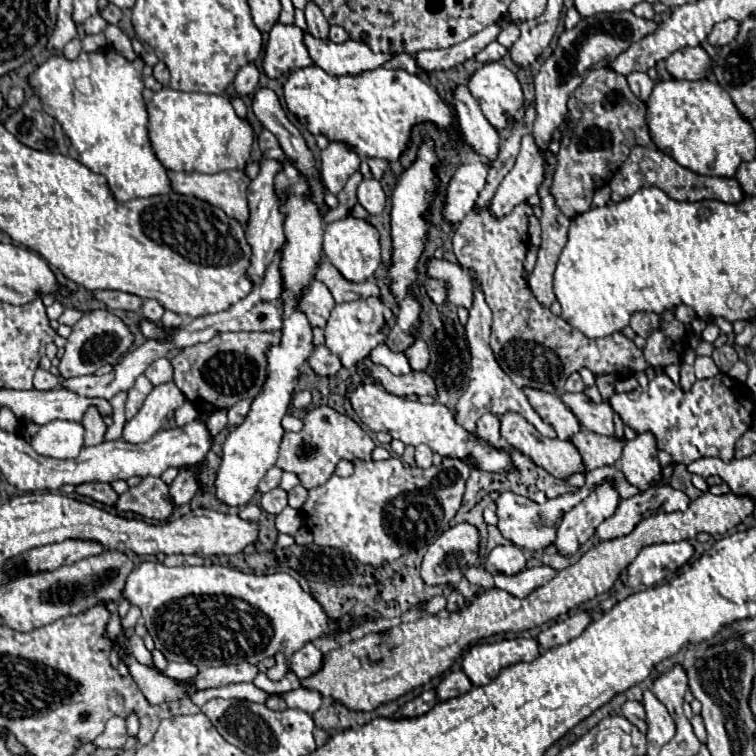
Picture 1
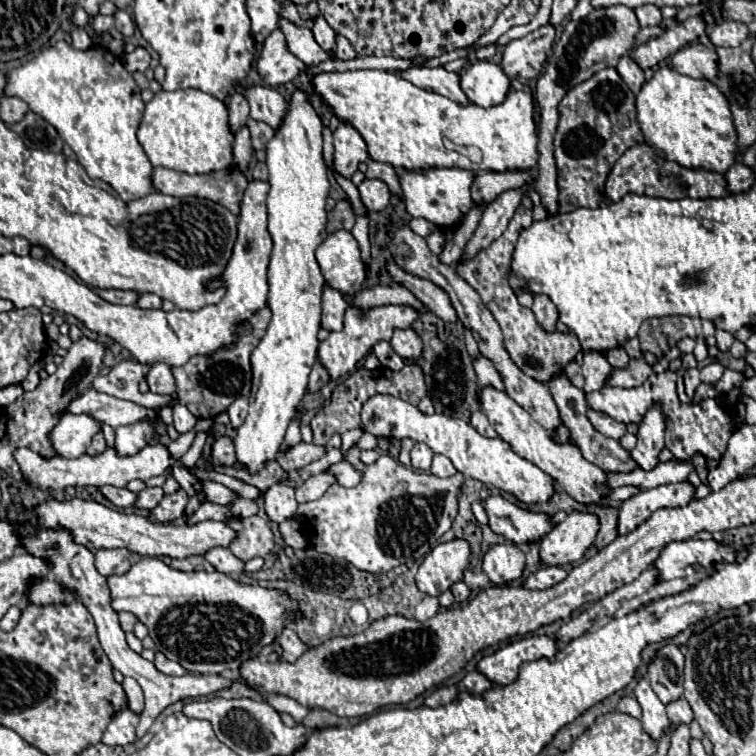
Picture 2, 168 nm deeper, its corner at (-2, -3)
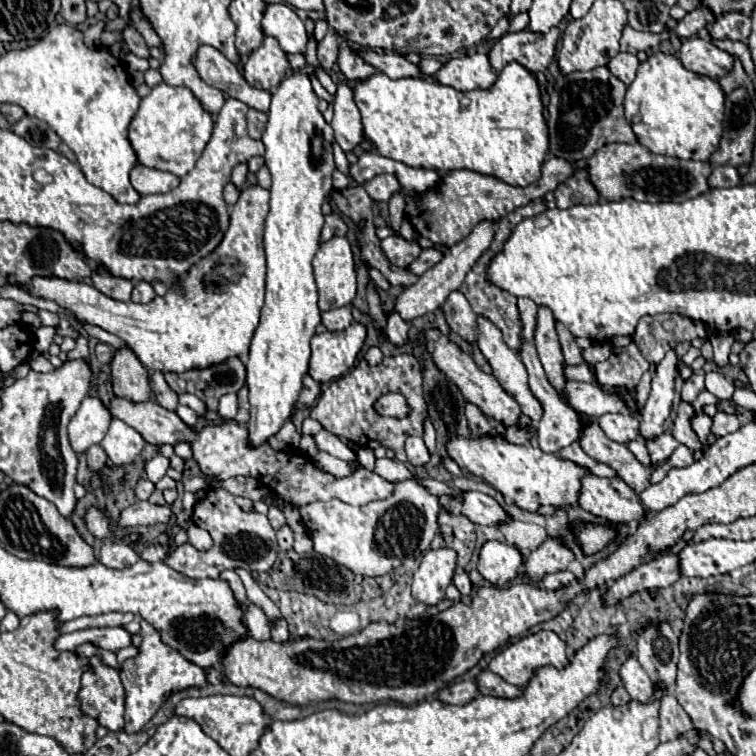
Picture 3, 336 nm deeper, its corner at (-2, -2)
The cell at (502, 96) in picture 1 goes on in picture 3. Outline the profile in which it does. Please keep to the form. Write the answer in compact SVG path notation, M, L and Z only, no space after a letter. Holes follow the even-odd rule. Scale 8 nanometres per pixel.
M466 54L460 58L450 58L448 62L442 64L442 68L436 72L436 82L444 84L444 86L452 86L456 90L474 90L474 88L482 88L486 90L486 86L494 84L494 70L490 68L488 56L486 54Z

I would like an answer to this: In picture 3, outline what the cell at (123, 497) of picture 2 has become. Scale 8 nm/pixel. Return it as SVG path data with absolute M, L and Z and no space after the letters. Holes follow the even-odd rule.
M140 480L138 484L136 484L136 488L134 488L134 492L136 492L136 496L140 498L140 500L148 500L148 496L152 494L156 490L156 486L150 482L150 480Z

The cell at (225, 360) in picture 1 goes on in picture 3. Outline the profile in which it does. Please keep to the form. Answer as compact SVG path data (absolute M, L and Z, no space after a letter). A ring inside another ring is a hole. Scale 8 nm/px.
M230 358L204 370L188 370L184 374L168 372L164 378L176 394L188 390L188 394L196 394L200 400L204 400L208 410L216 410L220 396L238 392L244 386L246 370L240 358Z

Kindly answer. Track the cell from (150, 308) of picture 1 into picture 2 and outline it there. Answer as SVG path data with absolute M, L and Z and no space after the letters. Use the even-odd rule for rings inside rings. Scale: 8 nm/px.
M144 293L144 295L140 295L140 299L138 299L138 307L142 307L142 309L160 309L160 307L162 307L162 299L160 299L158 295Z

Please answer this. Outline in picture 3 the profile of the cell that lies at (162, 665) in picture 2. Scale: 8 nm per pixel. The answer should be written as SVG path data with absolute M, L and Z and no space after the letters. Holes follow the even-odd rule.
M140 620L140 636L142 636L142 644L138 648L140 652L120 666L120 678L122 678L124 690L126 690L124 732L130 732L130 734L142 730L142 726L160 708L158 702L164 704L172 694L176 694L180 690L202 688L206 684L206 668L200 668L194 662L188 662L178 650L164 644L160 640L160 632L152 624L148 624L146 620Z

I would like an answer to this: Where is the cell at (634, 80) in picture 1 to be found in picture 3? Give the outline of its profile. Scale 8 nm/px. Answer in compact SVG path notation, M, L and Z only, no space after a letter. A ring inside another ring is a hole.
M618 52L614 58L610 58L606 68L628 86L634 80L634 74L638 68L638 58L628 52Z

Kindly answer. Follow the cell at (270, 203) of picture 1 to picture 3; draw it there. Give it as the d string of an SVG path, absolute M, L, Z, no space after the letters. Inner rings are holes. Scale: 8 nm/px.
M248 186L240 192L238 202L232 206L230 224L228 224L228 230L226 230L222 242L216 246L214 252L200 258L186 272L184 280L178 278L182 292L178 292L174 286L170 286L164 296L156 296L148 304L134 304L134 302L114 300L84 282L70 282L70 280L60 280L60 278L32 278L32 286L28 288L28 292L38 298L54 300L60 306L72 310L78 320L96 324L96 326L104 328L106 332L120 336L148 370L158 370L162 374L166 374L166 372L180 374L180 372L186 372L192 368L202 370L202 368L220 364L232 356L240 358L242 354L248 354L250 338L258 326L260 310L264 306L266 256L264 256L262 234L264 234L264 222L266 222L268 210L270 210L268 200L270 200L270 192L260 186Z

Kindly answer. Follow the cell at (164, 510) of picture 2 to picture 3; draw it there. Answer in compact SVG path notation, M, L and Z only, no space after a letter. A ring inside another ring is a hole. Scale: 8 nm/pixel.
M136 502L128 508L124 508L118 516L118 526L130 528L130 526L148 526L158 522L168 522L170 518L170 506L154 506L150 502Z

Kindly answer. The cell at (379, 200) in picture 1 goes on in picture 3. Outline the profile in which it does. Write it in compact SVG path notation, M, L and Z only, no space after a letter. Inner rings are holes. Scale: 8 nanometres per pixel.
M380 174L380 176L372 178L370 182L366 182L364 188L370 194L370 198L376 202L388 202L392 198L392 194L402 190L402 186L394 174Z

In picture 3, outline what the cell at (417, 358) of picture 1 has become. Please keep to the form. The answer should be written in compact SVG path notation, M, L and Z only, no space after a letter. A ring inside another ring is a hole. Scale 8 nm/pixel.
M392 312L388 314L388 322L386 322L386 332L388 332L388 338L392 344L396 346L402 346L408 342L408 322L404 322L400 318L398 312Z

